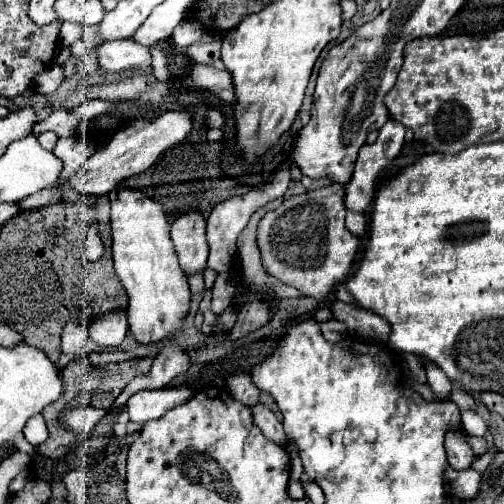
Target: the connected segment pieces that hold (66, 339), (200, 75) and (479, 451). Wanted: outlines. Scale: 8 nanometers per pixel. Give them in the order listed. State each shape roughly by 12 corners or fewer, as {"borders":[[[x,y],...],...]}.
{"borders":[[[68,318],[62,330],[62,352],[82,356],[100,348],[88,327]],[[196,64],[188,88],[210,90],[224,102],[236,104],[228,70]],[[464,436],[476,458],[490,450],[486,438]]]}

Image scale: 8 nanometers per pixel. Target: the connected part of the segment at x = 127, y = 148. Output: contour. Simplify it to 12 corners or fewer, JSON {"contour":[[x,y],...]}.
{"contour":[[188,110],[160,112],[118,130],[76,174],[20,210],[58,204],[62,188],[108,194],[148,170],[192,130]]}

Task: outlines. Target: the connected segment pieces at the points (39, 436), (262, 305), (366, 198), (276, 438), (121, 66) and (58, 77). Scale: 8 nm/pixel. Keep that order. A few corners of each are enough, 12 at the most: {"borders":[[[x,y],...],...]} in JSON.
{"borders":[[[42,414],[26,422],[24,436],[32,446],[46,442]],[[246,302],[230,330],[232,340],[270,320],[270,302]],[[388,118],[360,148],[346,208],[366,212],[406,128]],[[262,404],[252,408],[256,426],[274,444],[286,444],[282,422]],[[134,38],[100,46],[110,72],[152,66],[152,52]],[[62,66],[36,76],[34,90],[52,94],[64,82]]]}

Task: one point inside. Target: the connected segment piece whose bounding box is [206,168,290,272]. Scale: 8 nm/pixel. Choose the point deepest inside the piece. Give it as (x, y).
(229, 218)

